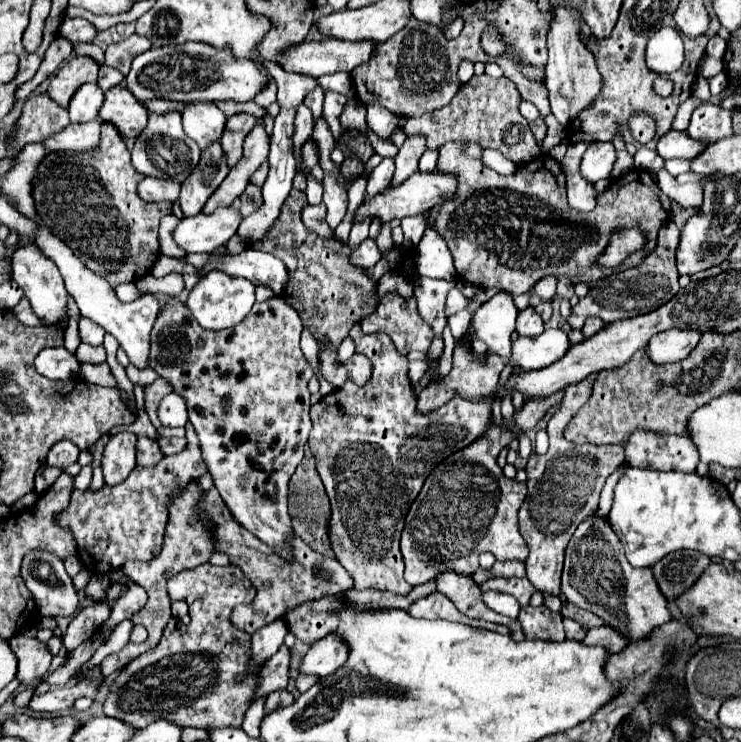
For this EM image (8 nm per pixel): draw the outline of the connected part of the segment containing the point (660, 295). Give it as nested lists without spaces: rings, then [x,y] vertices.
[[[669,221],[659,231],[655,251],[651,251],[643,259],[641,265],[613,273],[605,279],[597,279],[597,283],[591,283],[591,293],[587,297],[579,299],[579,303],[573,307],[573,315],[567,319],[567,323],[573,329],[581,329],[583,321],[587,317],[601,317],[605,323],[613,323],[619,319],[637,317],[641,313],[655,311],[657,307],[661,307],[663,303],[673,299],[673,295],[677,295],[677,291],[679,291],[679,283],[677,283],[679,273],[677,273],[677,261],[675,261],[677,243],[679,243],[679,229],[675,227],[673,221]]]

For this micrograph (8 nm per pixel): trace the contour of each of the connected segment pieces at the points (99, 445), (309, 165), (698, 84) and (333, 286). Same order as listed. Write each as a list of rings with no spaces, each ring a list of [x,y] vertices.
[[[105,434],[101,437],[101,439],[99,439],[99,441],[97,441],[97,443],[95,443],[95,445],[93,445],[93,447],[89,447],[89,451],[93,453],[93,463],[91,463],[93,467],[100,467],[103,450],[105,449],[105,445],[108,443],[110,438],[111,435]]]
[[[307,139],[303,143],[303,147],[301,147],[301,163],[303,163],[303,169],[299,169],[299,173],[303,173],[303,175],[309,175],[311,169],[319,163],[319,159],[317,159],[317,147],[315,147],[313,139]]]
[[[698,75],[697,78],[703,78],[703,79],[696,79],[695,80],[695,84],[693,84],[692,88],[691,88],[691,94],[692,96],[695,96],[703,101],[707,101],[707,102],[711,102],[715,105],[718,104],[718,102],[721,100],[721,96],[713,96],[712,94],[710,94],[709,91],[709,83],[708,80],[705,79],[704,77],[702,77],[701,75]]]
[[[291,189],[289,199],[285,199],[285,207],[281,207],[277,223],[273,223],[273,227],[269,229],[269,235],[265,235],[265,239],[259,239],[257,243],[249,243],[247,247],[273,253],[287,265],[289,287],[285,295],[291,295],[291,301],[287,303],[299,313],[305,329],[309,329],[317,343],[325,337],[325,343],[329,343],[329,347],[337,351],[351,325],[375,309],[375,285],[365,277],[365,271],[361,267],[349,263],[349,245],[339,243],[337,239],[325,241],[303,225],[301,211],[305,205],[305,191]]]

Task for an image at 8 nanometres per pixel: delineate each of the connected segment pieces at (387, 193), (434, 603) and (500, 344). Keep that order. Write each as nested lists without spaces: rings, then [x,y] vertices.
[[[417,171],[405,183],[401,183],[397,187],[387,187],[383,193],[379,193],[373,199],[365,199],[365,203],[355,211],[355,219],[379,217],[383,223],[389,223],[391,219],[403,219],[409,215],[425,215],[427,211],[437,207],[437,203],[443,203],[445,199],[453,199],[455,193],[457,193],[455,175],[439,173],[439,171],[431,171],[431,173]]]
[[[433,593],[427,597],[417,599],[407,613],[411,617],[423,617],[423,619],[447,619],[447,621],[463,623],[477,628],[484,628],[491,631],[511,635],[510,630],[501,624],[495,624],[479,619],[471,619],[462,613],[459,609],[443,595],[443,593]]]
[[[499,291],[489,301],[481,303],[473,313],[473,319],[467,327],[467,333],[459,341],[481,339],[487,345],[487,351],[493,351],[503,359],[504,370],[499,376],[498,384],[504,386],[511,376],[512,367],[509,363],[512,341],[511,333],[515,331],[515,319],[519,309],[513,303],[511,293]]]

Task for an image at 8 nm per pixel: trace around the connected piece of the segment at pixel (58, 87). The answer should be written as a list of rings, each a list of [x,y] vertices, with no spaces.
[[[75,55],[73,59],[69,59],[59,69],[59,73],[51,81],[47,93],[59,105],[67,107],[71,95],[79,89],[79,85],[83,85],[87,81],[97,81],[97,73],[99,73],[99,63],[97,61],[93,61],[91,57],[79,57],[79,55]]]

